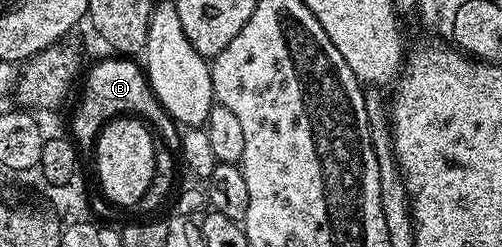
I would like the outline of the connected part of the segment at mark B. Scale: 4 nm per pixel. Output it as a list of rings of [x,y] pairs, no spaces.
[[[111,55],[108,61],[99,61],[91,70],[86,73],[81,81],[81,89],[83,85],[83,94],[79,97],[79,106],[75,109],[75,114],[71,117],[71,129],[73,140],[76,146],[84,147],[83,145],[90,146],[96,140],[97,133],[100,127],[107,124],[108,121],[114,121],[115,118],[124,115],[134,115],[142,119],[153,130],[154,136],[157,138],[158,144],[169,147],[175,151],[179,148],[179,138],[181,136],[180,126],[167,114],[167,109],[157,99],[157,95],[151,89],[151,83],[147,79],[147,75],[142,64],[139,65],[135,59],[124,59],[119,55]]]

